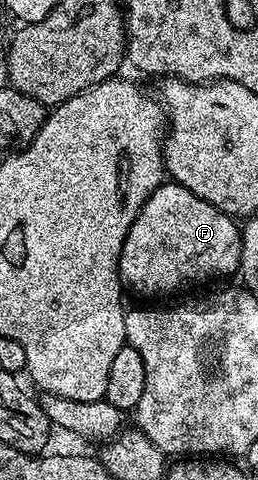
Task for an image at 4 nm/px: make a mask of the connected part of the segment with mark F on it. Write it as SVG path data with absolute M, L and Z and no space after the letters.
M162 183L142 202L137 217L127 231L117 260L117 276L137 293L173 293L196 277L205 277L208 273L225 273L228 269L236 270L240 263L240 249L241 230L230 214L199 199L182 185Z

